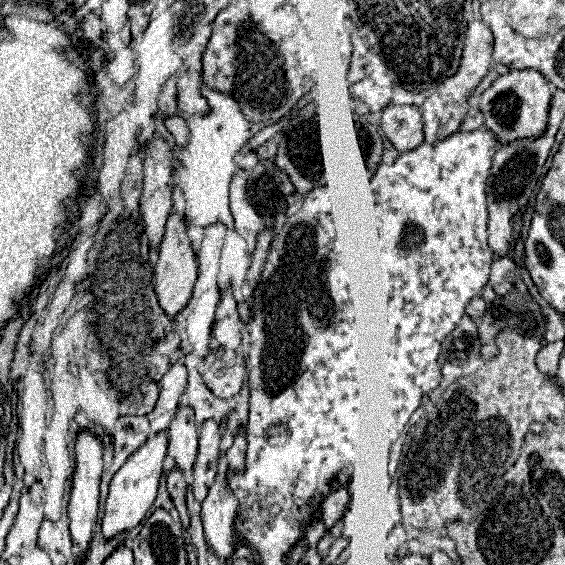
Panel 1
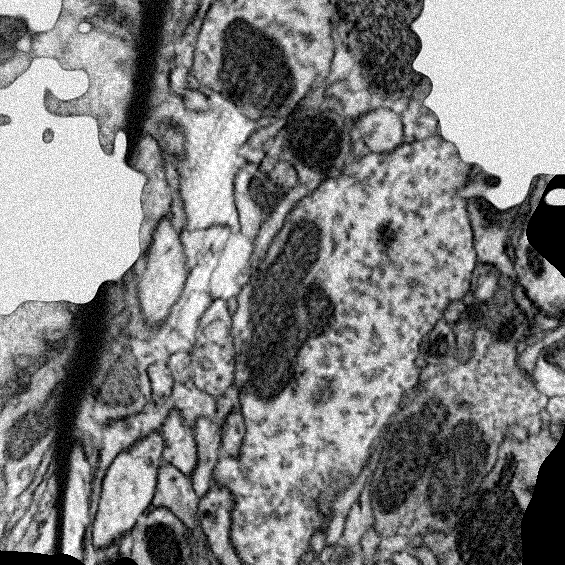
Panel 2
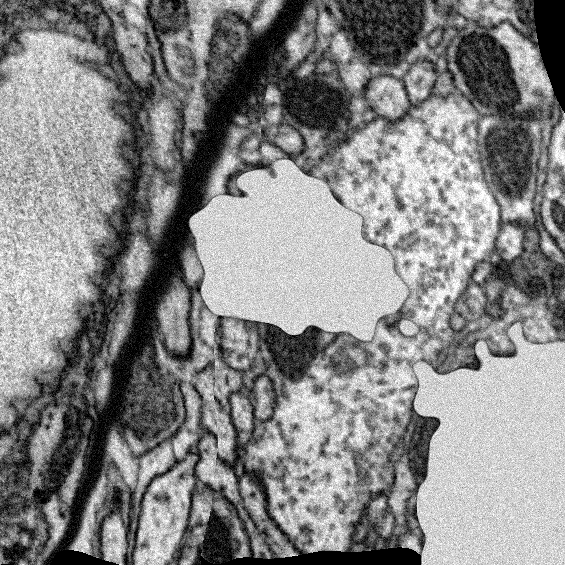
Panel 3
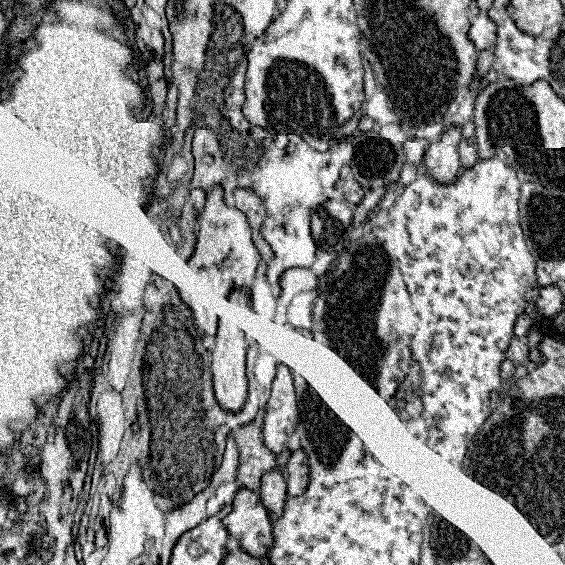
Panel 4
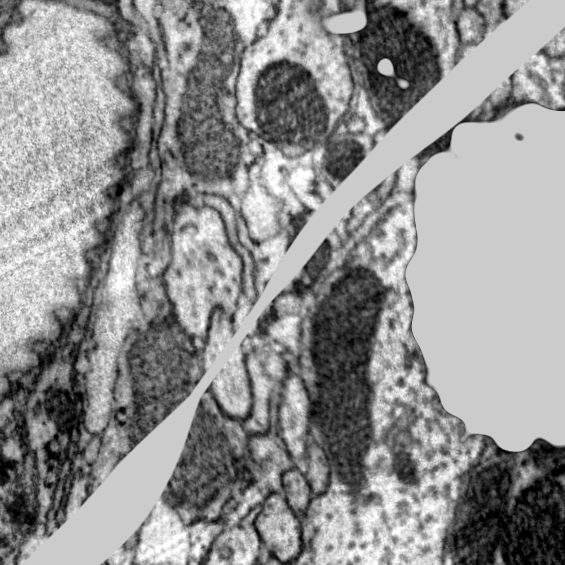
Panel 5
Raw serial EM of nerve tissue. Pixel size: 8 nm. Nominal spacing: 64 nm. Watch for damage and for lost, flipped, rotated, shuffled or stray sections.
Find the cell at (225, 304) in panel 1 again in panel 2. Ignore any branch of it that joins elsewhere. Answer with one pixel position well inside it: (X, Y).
(218, 312)

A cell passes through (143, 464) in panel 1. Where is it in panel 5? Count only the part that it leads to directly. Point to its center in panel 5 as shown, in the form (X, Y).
(235, 554)

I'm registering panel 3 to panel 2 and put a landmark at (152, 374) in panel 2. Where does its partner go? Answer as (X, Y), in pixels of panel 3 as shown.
(182, 388)

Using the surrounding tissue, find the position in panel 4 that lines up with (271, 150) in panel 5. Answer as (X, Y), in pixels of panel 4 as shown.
(303, 149)

